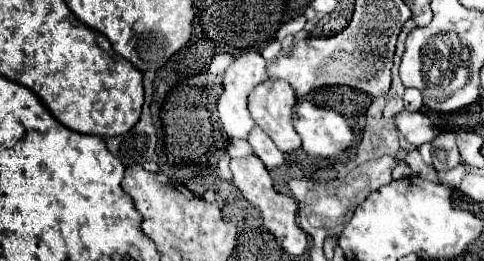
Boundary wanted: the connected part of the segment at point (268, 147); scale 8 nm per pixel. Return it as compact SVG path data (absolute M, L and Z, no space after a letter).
M255 126L247 136L247 142L253 146L255 154L263 160L267 169L278 168L284 164L284 156L261 128Z

